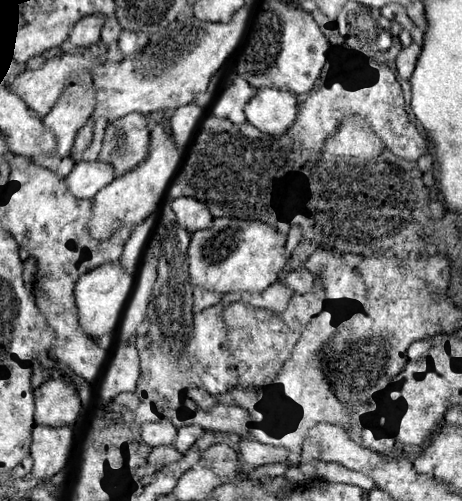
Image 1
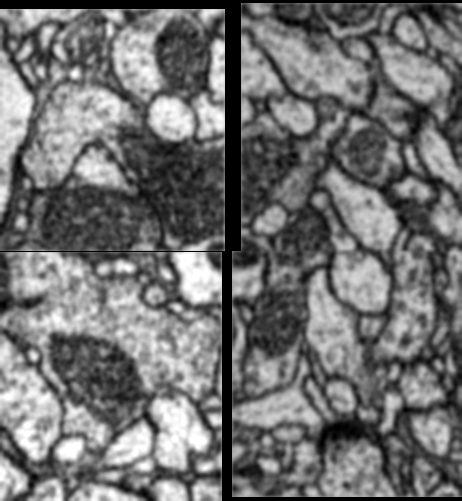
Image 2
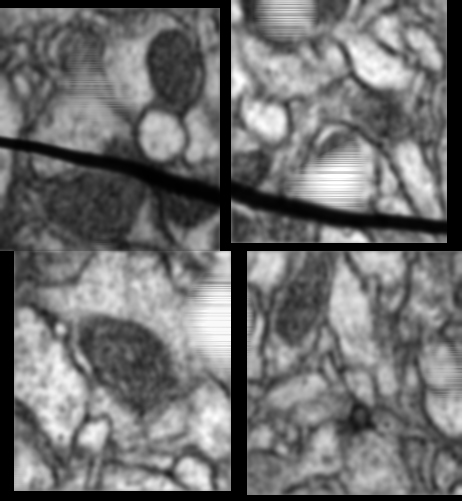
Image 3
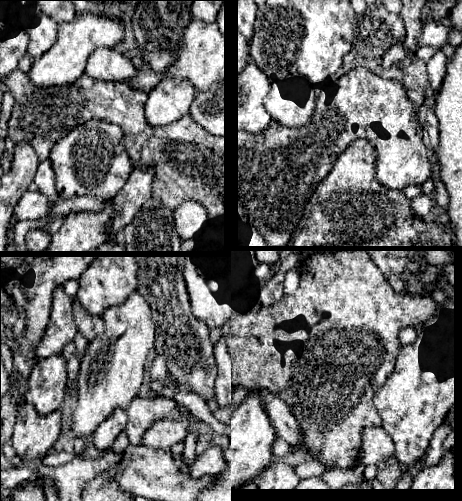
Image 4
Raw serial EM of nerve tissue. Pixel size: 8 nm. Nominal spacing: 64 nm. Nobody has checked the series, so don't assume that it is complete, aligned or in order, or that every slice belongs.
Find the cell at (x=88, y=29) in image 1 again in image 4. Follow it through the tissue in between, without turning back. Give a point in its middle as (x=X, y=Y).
(x=44, y=32)

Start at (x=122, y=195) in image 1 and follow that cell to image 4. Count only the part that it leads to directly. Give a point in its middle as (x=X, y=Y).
(x=83, y=232)

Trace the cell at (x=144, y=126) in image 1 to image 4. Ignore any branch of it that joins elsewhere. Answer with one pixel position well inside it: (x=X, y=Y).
(x=91, y=160)

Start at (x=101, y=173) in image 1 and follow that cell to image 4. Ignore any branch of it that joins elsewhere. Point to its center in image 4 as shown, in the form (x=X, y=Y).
(x=34, y=206)

